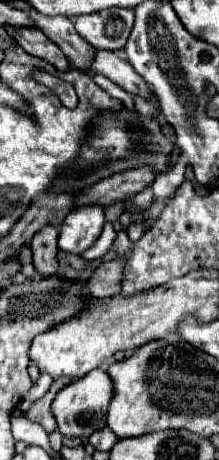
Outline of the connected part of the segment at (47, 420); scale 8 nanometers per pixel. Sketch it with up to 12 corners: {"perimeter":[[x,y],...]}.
{"perimeter":[[54,381],[50,391],[26,411],[26,419],[56,431],[50,413],[54,393],[70,381]]}

